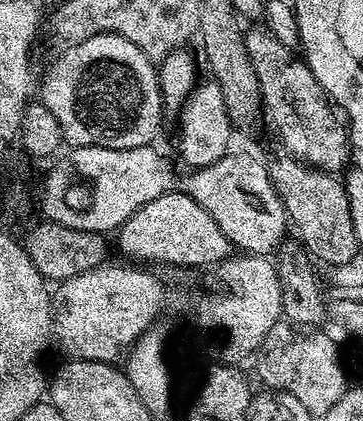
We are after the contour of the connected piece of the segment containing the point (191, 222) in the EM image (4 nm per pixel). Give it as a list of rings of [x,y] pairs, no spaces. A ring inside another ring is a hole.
[[[182,191],[159,195],[145,206],[139,207],[116,234],[117,245],[129,258],[137,263],[157,261],[163,265],[213,265],[230,256],[231,246],[226,235],[214,219],[195,199]],[[137,260],[137,261],[136,261]]]

